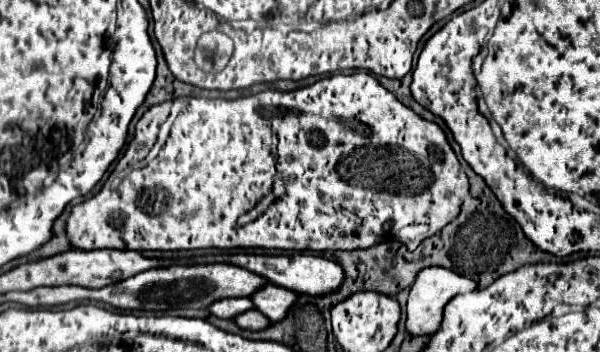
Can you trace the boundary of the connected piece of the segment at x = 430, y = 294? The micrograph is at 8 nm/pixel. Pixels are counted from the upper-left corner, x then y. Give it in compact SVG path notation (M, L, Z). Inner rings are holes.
M432 266L432 268L424 268L422 272L418 272L416 282L410 288L410 298L408 298L408 320L406 320L406 330L412 336L422 336L422 334L432 334L436 332L436 328L440 328L442 322L442 310L444 306L458 294L464 292L472 292L476 290L474 280L464 278L452 270L444 270L442 266Z

